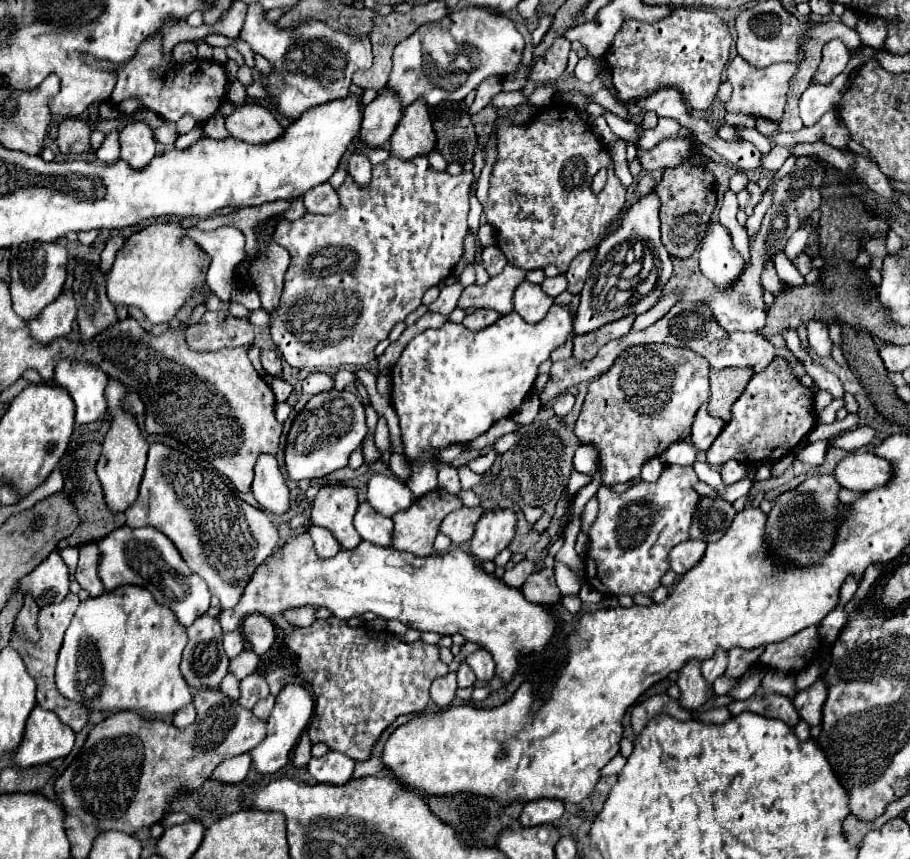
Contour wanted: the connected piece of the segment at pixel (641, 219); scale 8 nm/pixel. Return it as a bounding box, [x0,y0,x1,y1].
[593,192,673,290]

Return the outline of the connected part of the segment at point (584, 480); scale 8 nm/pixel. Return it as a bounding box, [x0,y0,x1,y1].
[567,470,591,496]

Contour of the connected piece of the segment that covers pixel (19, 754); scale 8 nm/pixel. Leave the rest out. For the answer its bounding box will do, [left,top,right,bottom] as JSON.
[11,706,75,768]

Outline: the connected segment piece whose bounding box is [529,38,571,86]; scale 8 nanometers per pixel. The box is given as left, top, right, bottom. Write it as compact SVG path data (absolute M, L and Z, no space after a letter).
M555 38L553 46L547 50L547 54L539 60L535 60L533 64L533 70L531 70L531 76L529 80L533 80L535 84L553 84L561 78L561 74L565 72L567 68L567 54L571 50L571 44L569 40L565 38Z

